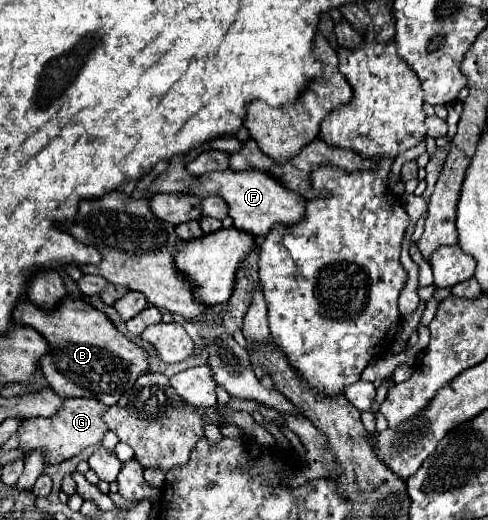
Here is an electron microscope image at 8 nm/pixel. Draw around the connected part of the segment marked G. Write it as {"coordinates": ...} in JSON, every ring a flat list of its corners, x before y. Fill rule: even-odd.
{"coordinates":[[67,398,65,406,59,414,53,418,31,418,23,420,23,426,19,428,21,434,21,446,27,450,37,450,43,448,47,450,47,462,49,464,61,464,63,460,69,460,83,452,87,446,101,444,105,432,109,430,107,424,103,424,103,414,109,410,99,400,89,400,89,398]]}

